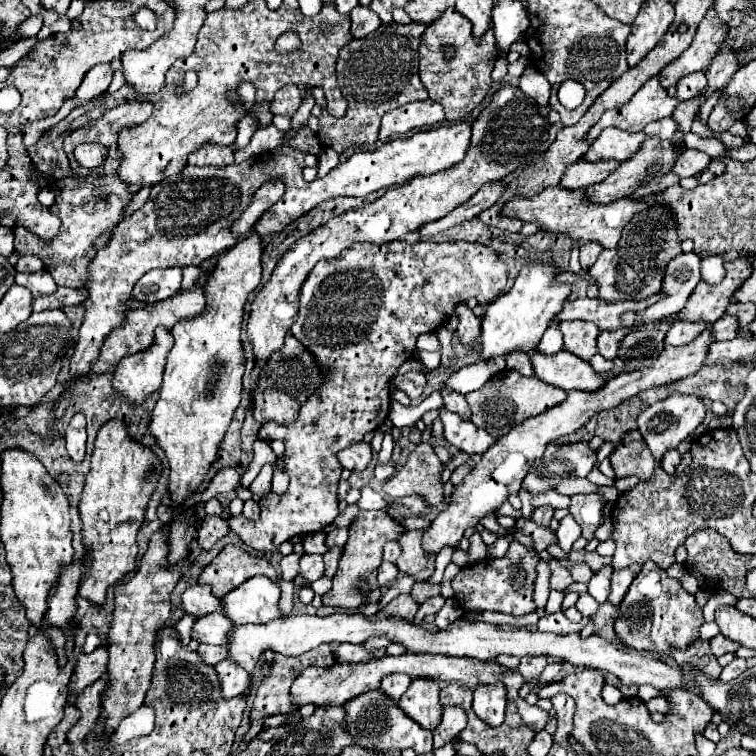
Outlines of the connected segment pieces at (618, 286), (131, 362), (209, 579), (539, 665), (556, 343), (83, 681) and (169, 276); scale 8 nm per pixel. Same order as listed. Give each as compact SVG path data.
M651 207L651 211L641 211L625 227L621 243L617 249L603 249L595 265L589 269L589 277L597 283L599 295L603 301L625 301L625 299L647 299L661 289L661 267L665 259L681 253L681 239L673 231L673 219L661 211L661 207Z
M157 331L155 345L141 355L129 355L115 367L113 389L123 395L131 405L143 405L159 387L165 371L165 359L173 347L169 331Z
M227 545L211 565L203 569L199 583L209 583L213 587L213 595L223 597L255 575L267 575L277 581L277 573L269 561L255 557L237 545Z
M545 657L521 659L519 671L521 671L525 683L539 683L539 677L541 677L541 673L543 673L545 667L547 667L547 659L545 659Z
M553 323L551 327L547 327L545 335L541 337L537 349L537 353L543 353L543 355L555 355L559 351L563 351L563 337L561 337L561 331L557 327L557 323Z
M97 647L93 653L89 655L79 655L77 659L77 667L75 667L75 677L77 681L71 683L69 691L71 693L81 693L89 683L95 683L97 679L101 679L107 673L107 647Z
M181 267L153 269L141 277L135 287L135 299L145 303L155 303L171 297L181 289Z

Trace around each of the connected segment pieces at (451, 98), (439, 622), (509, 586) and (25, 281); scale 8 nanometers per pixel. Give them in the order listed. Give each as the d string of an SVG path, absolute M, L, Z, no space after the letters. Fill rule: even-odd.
M449 7L449 11L445 11L437 21L433 21L421 35L419 57L419 75L429 91L429 99L439 103L445 109L447 121L453 123L471 115L473 109L479 107L487 97L493 83L493 63L499 53L495 51L493 29L489 29L489 33L485 33L483 37L475 39L469 21L459 11L455 11L455 7Z
M447 599L445 605L443 605L443 609L437 613L437 619L435 619L437 629L441 629L441 631L447 629L453 621L461 619L463 613L465 613L465 611L461 611L461 605L459 605L455 599Z
M513 541L509 545L509 551L505 557L495 559L483 559L481 563L475 565L465 565L453 579L451 585L455 589L455 597L461 603L466 611L499 611L499 613L507 613L507 615L515 615L521 617L525 613L535 611L535 603L533 603L533 581L535 581L535 565L539 563L539 557L535 553L529 553L521 543ZM521 569L527 573L525 581L521 587L515 587L513 583L513 573Z
M41 271L41 273L17 273L15 283L27 287L35 297L51 295L51 293L57 291L57 285L55 285L53 277L47 271Z

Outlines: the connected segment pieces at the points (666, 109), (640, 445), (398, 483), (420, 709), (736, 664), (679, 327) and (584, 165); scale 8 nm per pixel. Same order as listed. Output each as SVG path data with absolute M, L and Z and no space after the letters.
M653 77L633 95L633 99L627 105L605 111L603 117L589 131L587 141L593 143L605 127L619 127L623 131L633 131L633 133L643 131L647 123L669 117L675 111L677 103L679 101L661 87L659 77Z
M639 431L627 433L623 437L621 445L611 453L609 461L615 469L615 479L635 475L641 481L649 481L653 475L653 469L657 467L657 461L651 455L651 451Z
M419 443L411 453L407 463L383 483L383 491L391 497L409 497L419 495L429 505L439 505L443 499L443 487L439 473L443 463L433 453L429 443Z
M415 679L409 691L405 691L405 695L397 701L397 705L423 729L433 731L441 723L443 713L439 703L439 691L439 683L421 683L421 679Z
M735 657L727 667L723 667L723 671L721 671L721 681L723 683L729 683L731 679L735 679L735 677L739 677L743 671L747 669L747 665L745 665L745 659L739 659L739 657Z
M675 321L673 327L669 329L667 337L665 337L665 343L667 345L685 345L689 341L693 341L701 331L705 329L705 323L703 321L697 321L697 323L689 323L689 321Z
M579 159L577 163L569 165L561 177L561 187L565 189L581 189L581 187L589 187L595 183L601 183L603 179L607 179L615 169L619 167L617 161L613 159L603 159L603 161L587 161L587 159Z

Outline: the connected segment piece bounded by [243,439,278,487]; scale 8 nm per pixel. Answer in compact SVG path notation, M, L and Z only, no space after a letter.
M257 439L253 444L253 453L251 465L243 473L244 487L250 486L265 464L275 465L278 460L278 456L273 452L270 443L267 443L267 441Z

